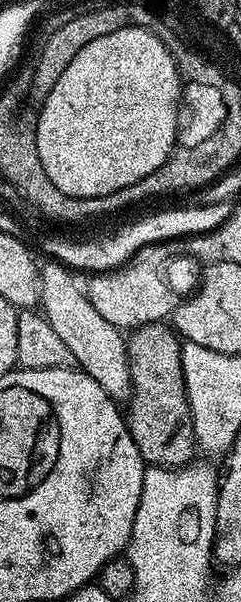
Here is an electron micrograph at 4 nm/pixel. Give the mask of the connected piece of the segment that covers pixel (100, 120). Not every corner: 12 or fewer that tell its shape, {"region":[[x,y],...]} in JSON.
{"region":[[148,27],[103,34],[41,120],[51,182],[115,194],[178,143],[183,75]]}

